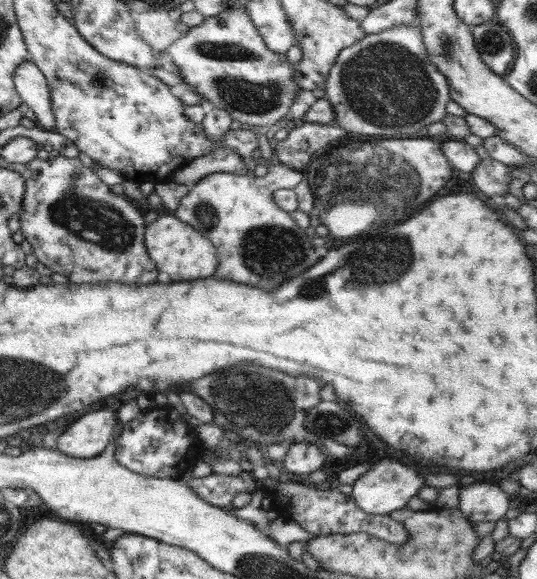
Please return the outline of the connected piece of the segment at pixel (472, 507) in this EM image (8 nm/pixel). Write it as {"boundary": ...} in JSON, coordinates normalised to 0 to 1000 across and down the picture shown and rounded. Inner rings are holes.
{"boundary":[[[883,834],[855,843],[851,879],[877,903],[927,900],[950,876],[950,855],[927,836]]]}

